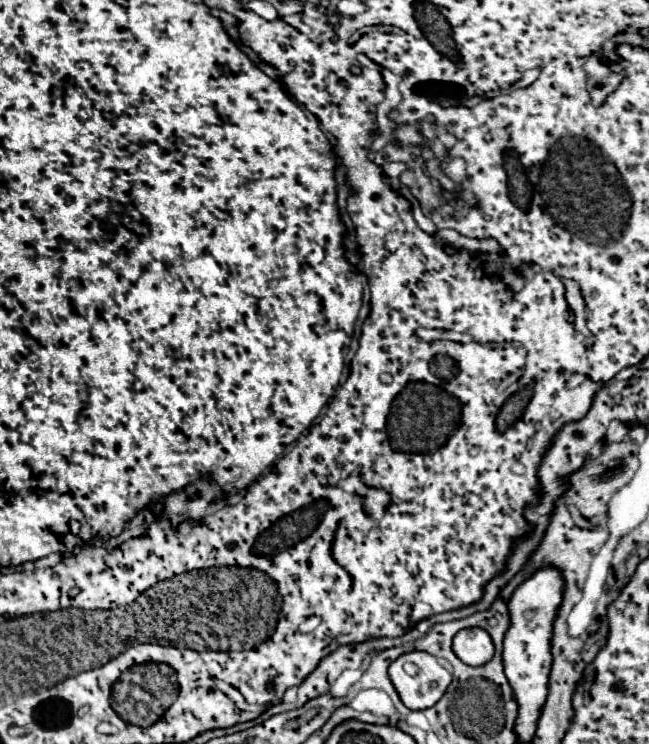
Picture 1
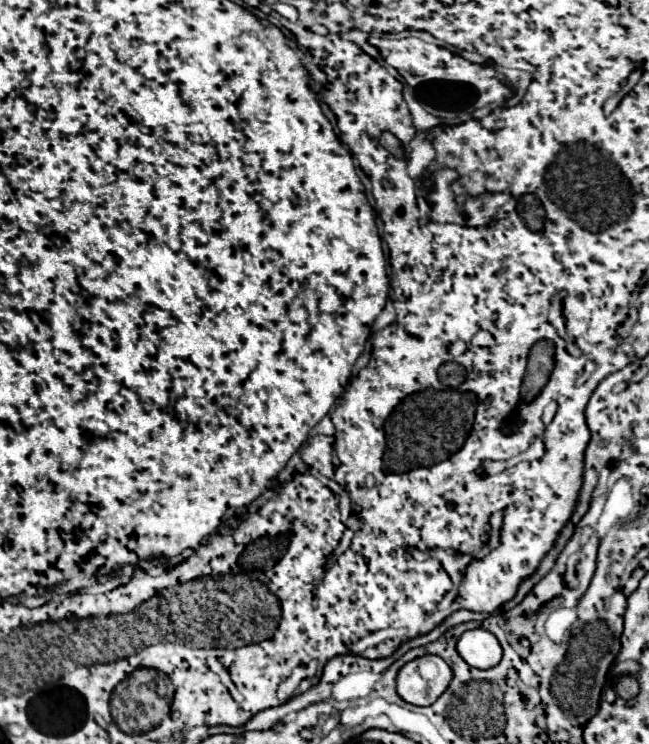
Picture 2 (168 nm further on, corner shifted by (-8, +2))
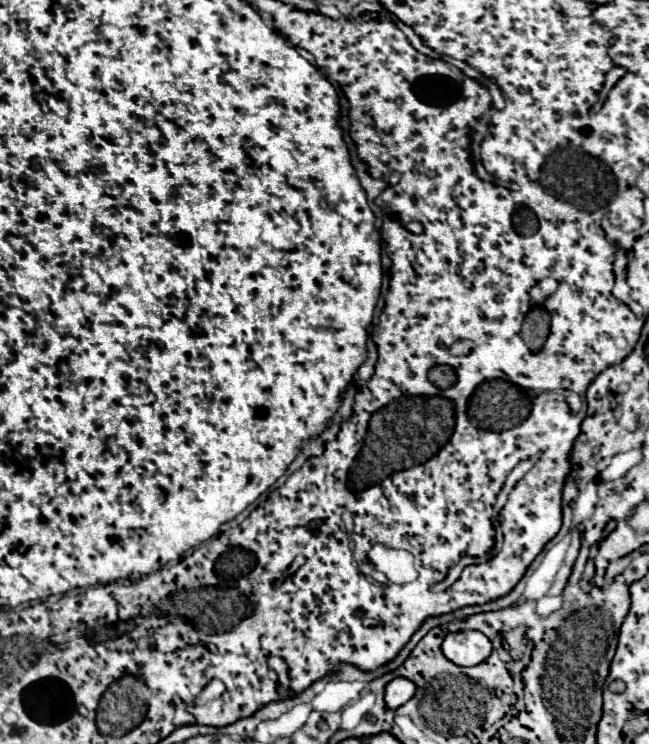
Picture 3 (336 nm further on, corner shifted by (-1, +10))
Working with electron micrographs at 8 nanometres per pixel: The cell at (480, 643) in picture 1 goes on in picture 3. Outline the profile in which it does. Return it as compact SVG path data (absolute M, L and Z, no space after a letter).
M462 630L446 634L442 652L458 666L476 666L490 656L492 642L478 630Z

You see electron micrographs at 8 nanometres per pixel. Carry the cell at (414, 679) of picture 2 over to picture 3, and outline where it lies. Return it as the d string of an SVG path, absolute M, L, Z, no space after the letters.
M398 676L386 686L386 706L394 710L404 702L408 702L414 694L416 694L416 684L404 676Z

